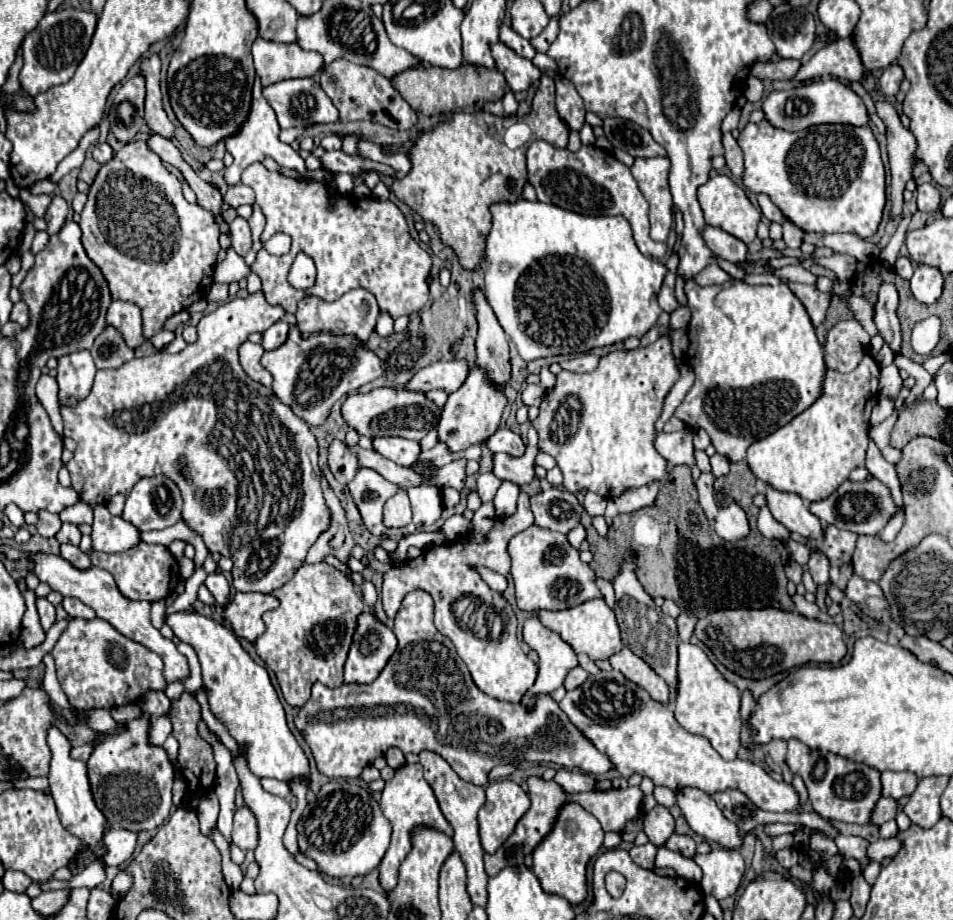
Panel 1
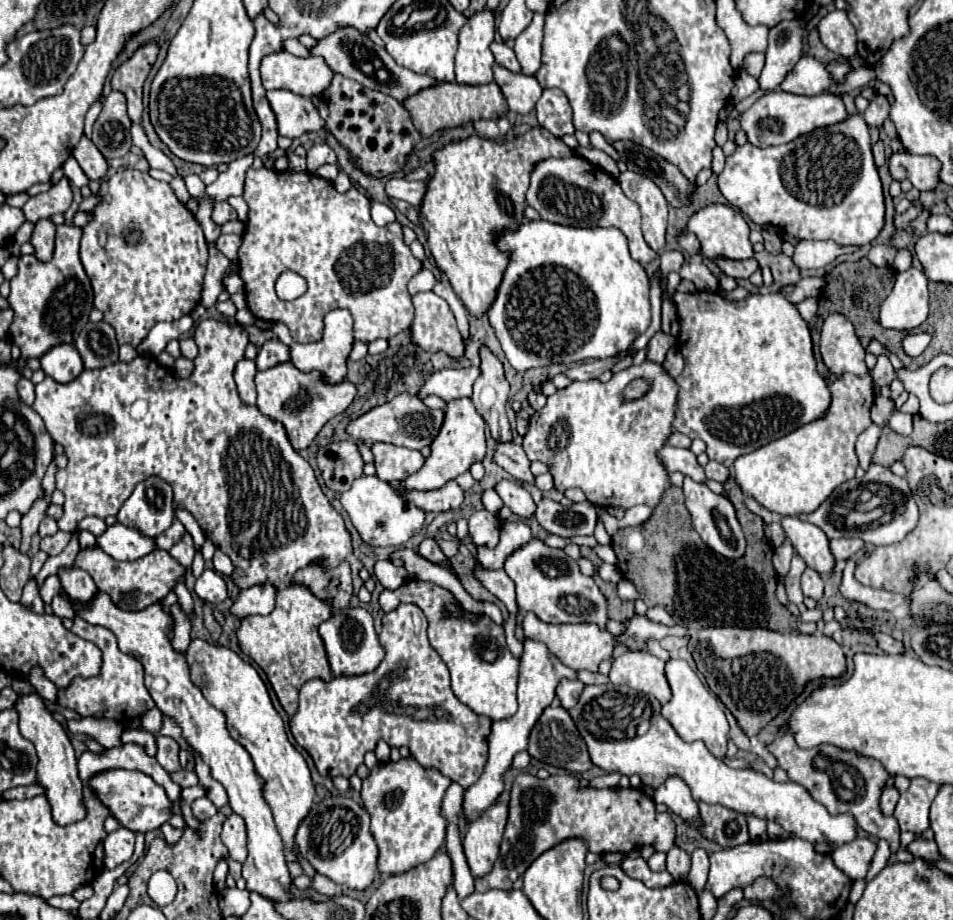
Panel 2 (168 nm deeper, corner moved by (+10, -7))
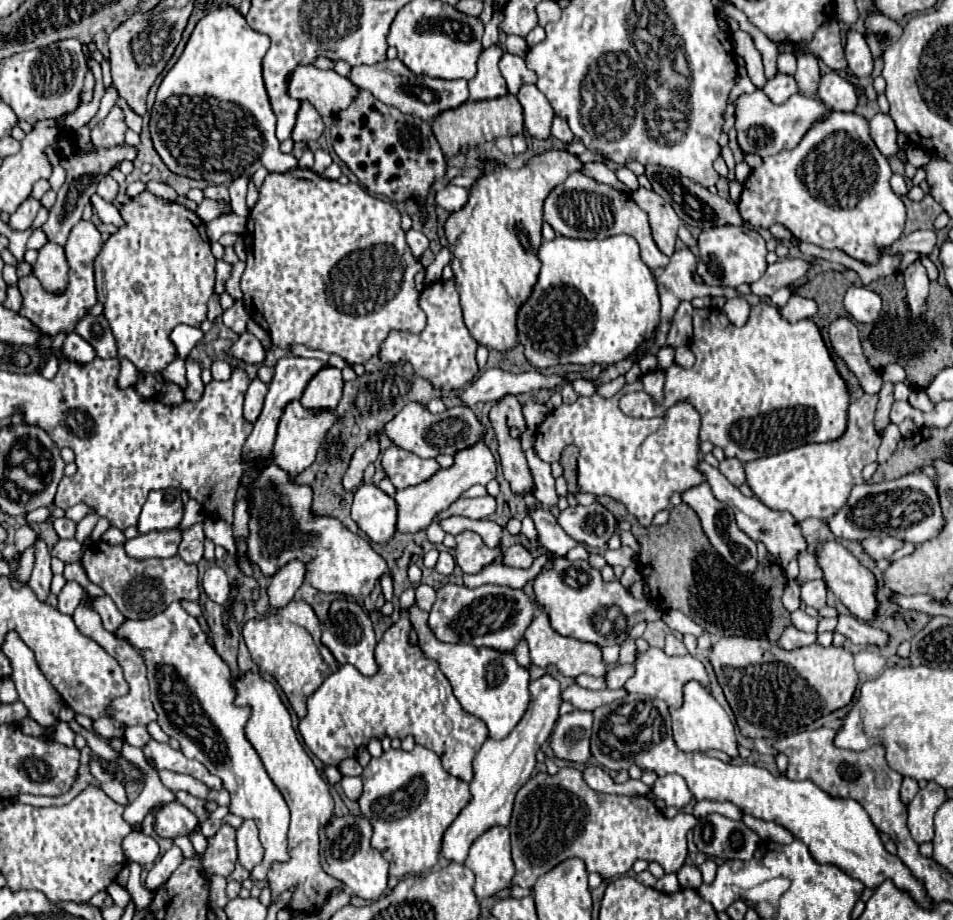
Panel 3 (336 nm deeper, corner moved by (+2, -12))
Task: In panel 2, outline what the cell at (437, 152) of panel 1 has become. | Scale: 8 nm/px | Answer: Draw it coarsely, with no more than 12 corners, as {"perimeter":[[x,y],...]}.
{"perimeter":[[543,127],[435,151],[419,217],[467,313],[489,311],[533,167]]}

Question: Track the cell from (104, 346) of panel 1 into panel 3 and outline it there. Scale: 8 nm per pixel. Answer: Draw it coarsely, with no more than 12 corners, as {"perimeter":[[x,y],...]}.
{"perimeter":[[85,316],[75,332],[99,358],[117,358],[117,342],[105,316]]}

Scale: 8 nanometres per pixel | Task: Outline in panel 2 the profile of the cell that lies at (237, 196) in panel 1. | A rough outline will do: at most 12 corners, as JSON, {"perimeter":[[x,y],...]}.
{"perimeter":[[217,203],[213,207],[213,221],[223,225],[237,219],[231,205]]}

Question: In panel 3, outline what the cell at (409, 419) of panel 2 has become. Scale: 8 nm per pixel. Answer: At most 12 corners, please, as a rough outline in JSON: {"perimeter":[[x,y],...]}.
{"perimeter":[[407,404],[383,432],[421,458],[485,436],[467,406],[433,414]]}

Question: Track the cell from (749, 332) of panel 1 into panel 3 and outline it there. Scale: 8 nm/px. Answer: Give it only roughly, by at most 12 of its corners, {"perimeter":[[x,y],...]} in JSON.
{"perimeter":[[695,308],[693,368],[623,414],[687,400],[741,462],[845,432],[847,384],[813,320]]}

